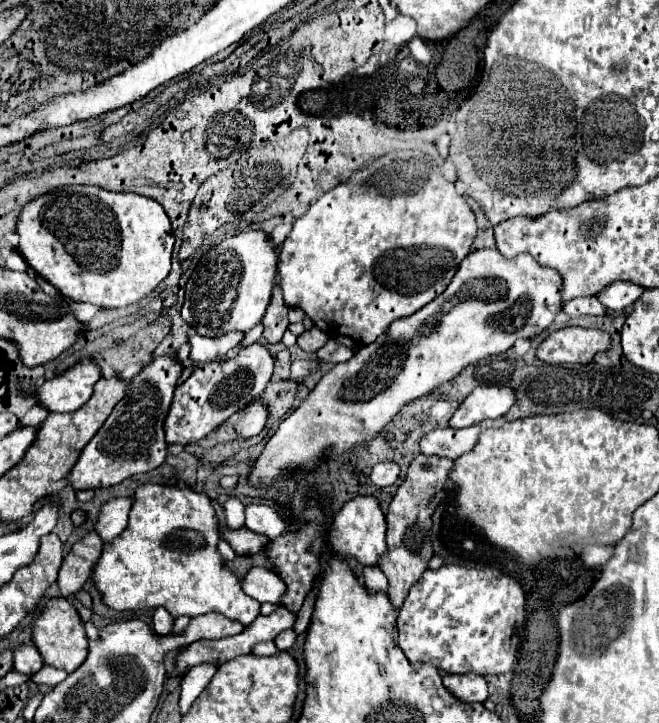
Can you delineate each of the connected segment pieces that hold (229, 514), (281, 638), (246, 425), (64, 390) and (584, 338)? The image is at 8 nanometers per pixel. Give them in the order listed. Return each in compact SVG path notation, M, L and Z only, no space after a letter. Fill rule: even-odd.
M230 498L224 505L225 522L229 529L236 530L245 525L245 506L237 498Z
M284 630L284 632L280 632L280 634L274 638L274 644L276 644L276 648L280 648L280 652L282 652L282 650L288 650L294 642L296 642L294 630Z
M260 398L260 400L254 400L250 406L246 406L244 410L244 416L236 422L236 432L238 436L242 438L252 438L252 436L258 436L264 426L266 426L266 420L268 420L268 404Z
M74 364L68 370L52 376L50 380L44 380L44 384L34 390L34 398L50 412L74 412L92 396L96 380L100 380L100 368L96 364Z
M568 326L552 332L538 346L536 356L548 364L590 364L598 352L606 352L608 348L608 332Z

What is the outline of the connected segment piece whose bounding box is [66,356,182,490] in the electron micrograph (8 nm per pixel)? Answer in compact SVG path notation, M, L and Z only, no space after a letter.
M162 356L148 364L134 380L130 380L126 396L114 406L108 420L96 432L96 436L84 446L78 462L66 476L74 490L96 490L116 486L122 480L150 472L166 460L166 440L164 440L164 416L168 414L172 392L182 366L176 358Z

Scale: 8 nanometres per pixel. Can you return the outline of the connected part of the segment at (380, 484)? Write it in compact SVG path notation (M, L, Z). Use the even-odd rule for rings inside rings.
M380 462L374 466L372 474L370 474L370 480L376 488L384 488L384 486L390 486L398 480L400 476L400 466L394 464L394 462Z

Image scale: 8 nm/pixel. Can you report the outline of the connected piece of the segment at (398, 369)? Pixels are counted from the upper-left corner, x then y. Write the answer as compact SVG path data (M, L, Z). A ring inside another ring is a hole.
M498 248L472 250L462 260L452 282L438 298L420 308L420 312L394 320L384 336L368 346L360 346L348 362L334 366L328 374L322 376L306 400L302 400L302 404L280 422L280 428L266 444L250 474L252 484L270 488L288 468L308 472L314 470L322 460L336 458L352 450L356 444L370 442L406 402L416 400L432 392L432 388L452 380L468 364L506 352L518 338L540 334L552 324L554 316L562 310L562 304L562 276L552 268L540 266L530 254L524 252L508 260L498 252Z

